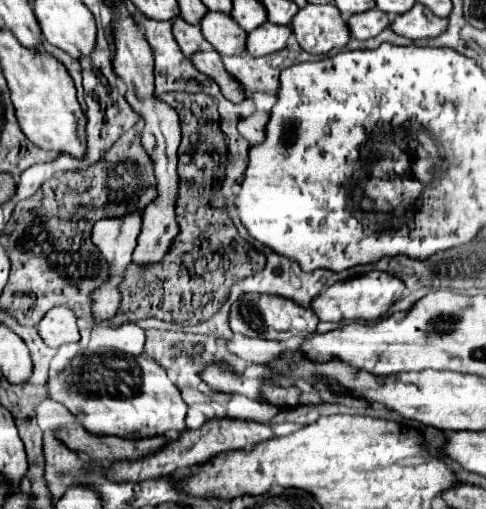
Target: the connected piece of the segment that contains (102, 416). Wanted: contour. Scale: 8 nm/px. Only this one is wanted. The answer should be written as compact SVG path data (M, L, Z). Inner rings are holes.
M122 351L78 355L58 379L48 381L48 393L68 407L90 433L138 439L166 431L182 433L186 429L184 417L188 405L182 401L178 387L158 363L146 361L140 355L134 357Z

